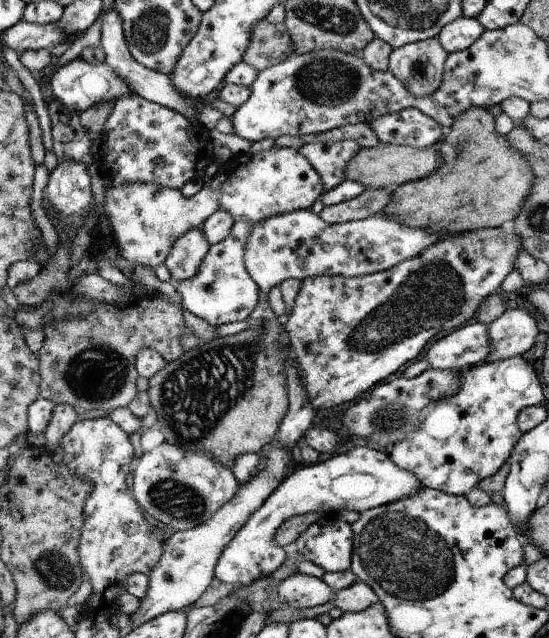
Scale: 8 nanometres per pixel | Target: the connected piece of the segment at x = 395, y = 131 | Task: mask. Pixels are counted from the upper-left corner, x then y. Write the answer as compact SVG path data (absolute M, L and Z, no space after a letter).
M406 108L379 116L369 125L380 143L412 148L439 146L447 133L444 126L422 114L418 108Z

